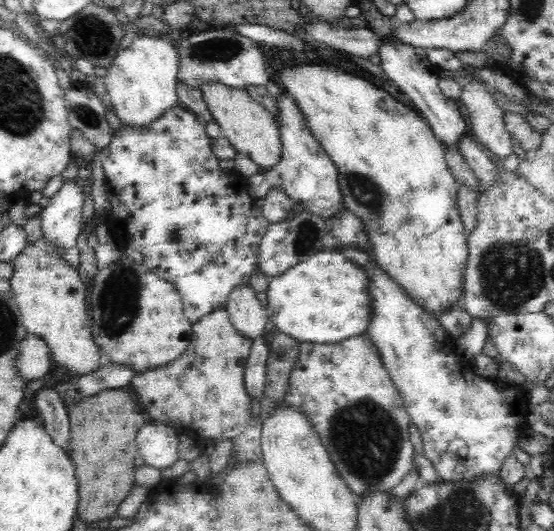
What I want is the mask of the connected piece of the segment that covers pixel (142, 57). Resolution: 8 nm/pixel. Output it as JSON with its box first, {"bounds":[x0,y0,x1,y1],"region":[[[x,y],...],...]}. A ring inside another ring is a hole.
{"bounds":[103,33,179,131],"region":[[[126,33],[119,45],[117,59],[103,78],[111,98],[111,110],[124,131],[145,129],[179,105],[177,70],[176,48],[165,38]]]}

